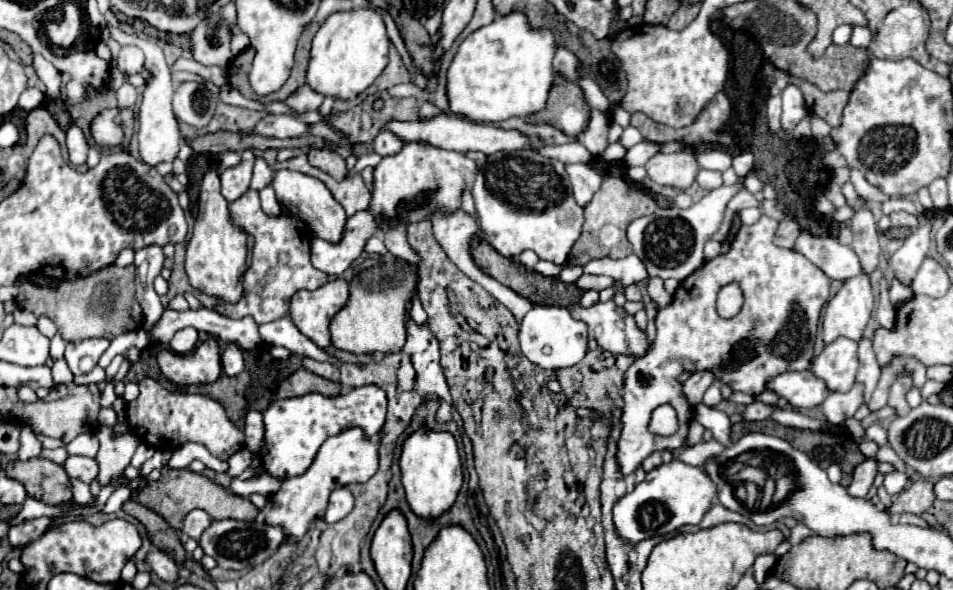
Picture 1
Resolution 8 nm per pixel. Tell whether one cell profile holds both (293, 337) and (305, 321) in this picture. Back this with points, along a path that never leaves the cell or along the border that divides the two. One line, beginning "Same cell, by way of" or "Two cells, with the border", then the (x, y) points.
Two cells, with the border (289, 315), (296, 324), (296, 327), (304, 335), (310, 337), (318, 347), (326, 349)

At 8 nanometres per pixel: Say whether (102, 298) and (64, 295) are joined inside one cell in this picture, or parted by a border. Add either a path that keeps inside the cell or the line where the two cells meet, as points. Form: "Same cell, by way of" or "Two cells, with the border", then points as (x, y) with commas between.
Same cell, by way of (84, 295)

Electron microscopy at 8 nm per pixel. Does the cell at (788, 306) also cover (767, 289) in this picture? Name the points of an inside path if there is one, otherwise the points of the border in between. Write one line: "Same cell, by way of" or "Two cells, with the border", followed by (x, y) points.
Same cell, by way of (781, 294)

